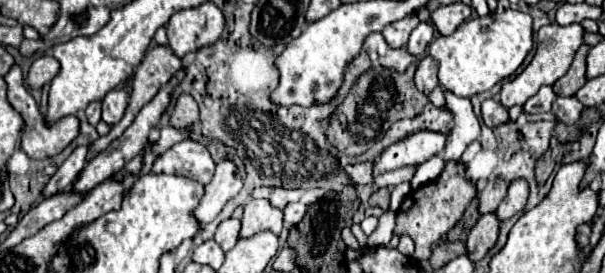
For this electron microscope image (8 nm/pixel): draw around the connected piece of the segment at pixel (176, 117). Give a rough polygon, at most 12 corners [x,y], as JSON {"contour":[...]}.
{"contour":[[192,95],[176,99],[170,125],[188,127],[198,121]]}

